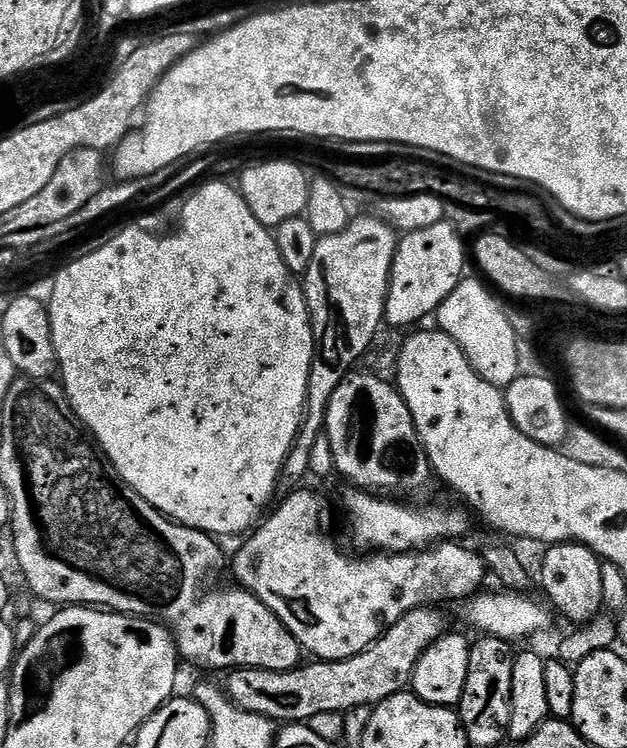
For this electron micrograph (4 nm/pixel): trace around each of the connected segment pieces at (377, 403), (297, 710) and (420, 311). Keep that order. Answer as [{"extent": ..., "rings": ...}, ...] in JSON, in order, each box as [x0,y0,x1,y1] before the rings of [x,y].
[{"extent":[323,370,434,498],"rings":[[[352,370],[345,377],[344,381],[334,390],[333,397],[330,398],[328,409],[325,412],[325,422],[323,435],[328,436],[330,442],[330,450],[333,451],[333,462],[335,464],[335,471],[344,475],[349,480],[349,485],[355,486],[357,489],[379,494],[385,498],[408,498],[404,496],[416,496],[419,492],[424,492],[428,488],[428,483],[434,480],[434,473],[432,465],[428,462],[428,455],[424,452],[422,442],[418,438],[418,430],[414,426],[414,418],[410,414],[410,410],[406,406],[406,402],[402,398],[400,389],[396,387],[395,383],[383,380],[380,376],[375,376],[372,372],[358,372],[359,370]]]},{"extent":[226,606,445,725],"rings":[[[436,606],[415,608],[410,610],[394,626],[390,626],[362,654],[354,654],[349,660],[326,660],[323,662],[301,663],[300,667],[288,672],[275,672],[261,668],[238,668],[227,673],[228,684],[226,693],[229,699],[244,711],[264,715],[281,725],[307,722],[316,714],[323,712],[340,712],[347,714],[358,707],[368,707],[380,704],[396,692],[405,691],[412,683],[412,675],[418,666],[418,658],[426,654],[426,650],[438,638],[445,635],[444,616]]]},{"extent":[384,222,466,329],"rings":[[[445,222],[442,224],[435,224],[434,226],[426,226],[426,230],[414,230],[413,232],[401,235],[399,237],[396,253],[394,254],[394,262],[392,263],[392,273],[390,274],[390,286],[388,287],[388,293],[386,294],[386,306],[384,307],[384,319],[386,321],[387,327],[392,328],[408,328],[411,329],[413,326],[411,324],[416,324],[419,320],[424,320],[431,317],[440,307],[442,302],[446,302],[446,298],[450,298],[450,294],[455,288],[460,284],[460,281],[465,279],[466,272],[464,272],[464,252],[466,256],[466,244],[464,248],[464,240],[460,237],[460,232],[455,228],[451,222]]]}]

